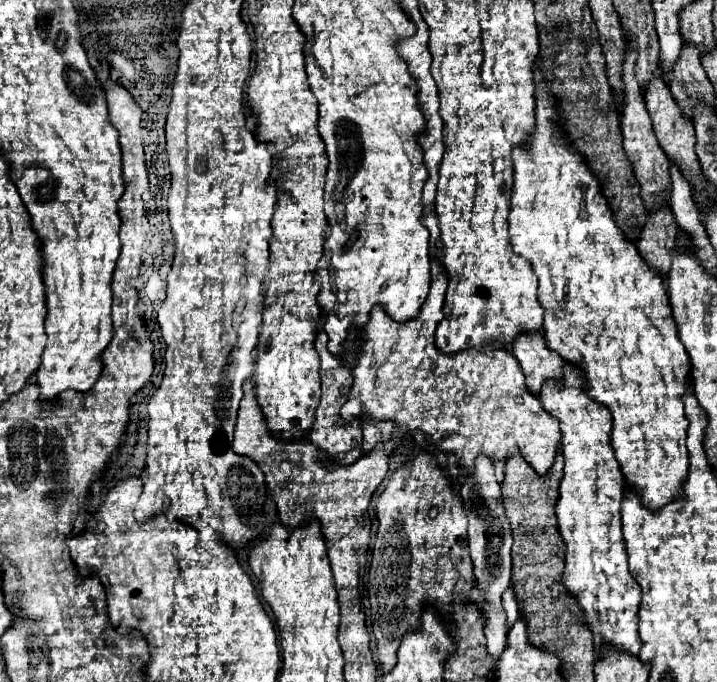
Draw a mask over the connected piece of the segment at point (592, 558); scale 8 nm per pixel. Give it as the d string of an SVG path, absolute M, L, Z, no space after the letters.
M565 363L565 379L561 381L547 381L541 391L541 405L549 411L551 417L555 417L561 425L561 445L563 445L563 457L565 457L565 475L559 487L559 501L557 501L557 521L559 521L559 533L565 541L565 569L561 583L565 591L577 601L581 609L583 623L593 633L593 647L595 657L601 655L601 645L611 645L619 651L625 651L633 657L639 655L641 641L637 635L637 611L639 611L639 599L641 591L635 579L631 579L631 573L627 569L627 549L625 539L621 533L621 499L623 499L623 487L625 479L619 471L619 463L611 451L611 413L607 407L595 403L587 391L583 389L583 375L575 365Z

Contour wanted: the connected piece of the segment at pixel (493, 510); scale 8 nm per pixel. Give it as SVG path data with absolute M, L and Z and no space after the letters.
M479 455L475 469L477 471L465 477L461 485L461 499L463 499L463 509L467 513L467 519L469 519L469 529L467 529L469 555L475 565L477 585L483 591L483 599L485 599L487 651L497 661L507 645L507 617L501 607L501 595L505 593L511 581L511 527L507 523L507 517L503 515L501 487L495 479L495 465L489 463L485 455Z

